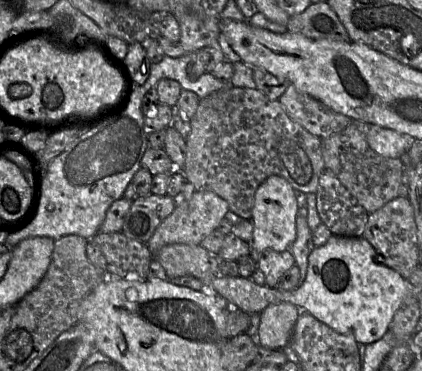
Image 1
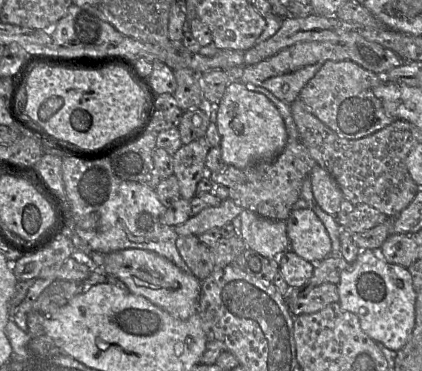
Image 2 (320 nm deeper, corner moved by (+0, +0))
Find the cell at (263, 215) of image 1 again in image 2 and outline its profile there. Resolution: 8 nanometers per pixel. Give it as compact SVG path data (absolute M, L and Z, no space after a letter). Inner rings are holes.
M310 208L293 209L285 221L289 248L314 266L331 255L329 234Z

